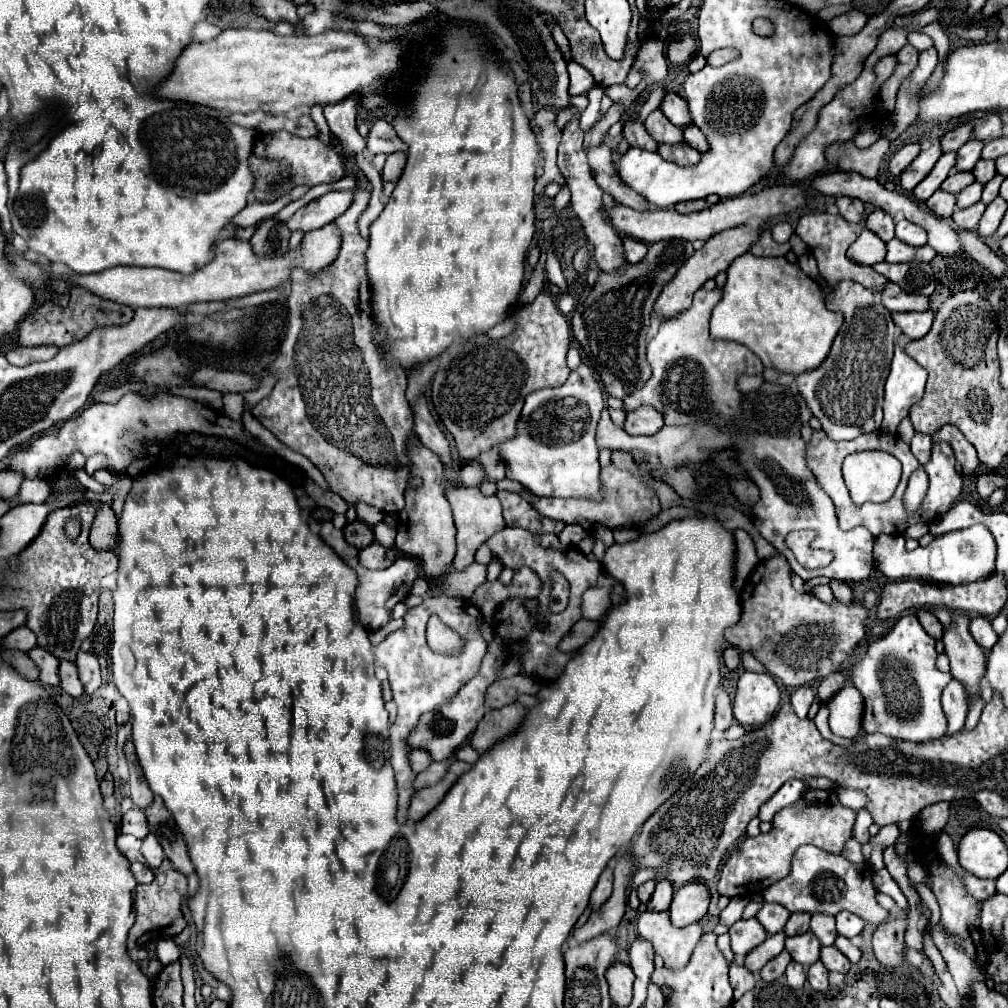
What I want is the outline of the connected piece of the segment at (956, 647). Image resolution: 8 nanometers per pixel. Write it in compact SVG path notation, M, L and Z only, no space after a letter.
M953 614L953 624L945 630L943 644L951 662L951 676L965 686L969 700L973 700L979 694L979 682L985 674L985 652L969 636L969 618L965 614Z

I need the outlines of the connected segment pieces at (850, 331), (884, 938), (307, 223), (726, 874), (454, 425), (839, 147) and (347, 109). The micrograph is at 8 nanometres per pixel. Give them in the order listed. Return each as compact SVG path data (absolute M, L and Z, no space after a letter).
M841 280L835 288L829 288L829 284L825 284L827 288L827 298L825 298L825 306L829 310L837 310L843 312L845 316L845 324L841 326L831 352L827 356L827 360L815 368L813 372L803 372L797 376L797 388L801 392L801 396L805 398L807 406L811 408L813 416L821 422L823 432L839 442L839 440L851 440L857 438L861 434L869 434L881 428L881 420L883 420L883 384L887 380L889 374L889 366L891 366L891 358L893 358L893 334L895 334L895 324L891 320L891 314L887 308L883 308L881 304L875 302L875 292L871 292L869 288L863 288L861 284L855 284L851 280Z
M895 918L889 922L883 922L873 932L873 952L875 958L887 966L897 968L903 964L903 934L907 928L907 918Z
M333 190L317 200L311 200L293 218L287 220L289 230L311 232L315 228L325 226L327 222L333 222L351 206L353 192L355 190Z
M809 788L795 804L781 808L773 818L773 828L767 834L755 838L745 836L735 852L727 858L720 870L717 884L721 896L747 896L753 894L761 884L777 882L791 870L791 856L803 844L813 844L825 852L841 854L845 842L851 838L857 812L843 806L835 790L813 790Z
M543 292L535 298L533 304L519 306L513 312L517 320L515 332L499 340L491 340L489 336L479 334L459 344L455 352L449 354L449 358L441 364L431 384L431 400L433 400L435 412L439 414L443 426L453 434L457 452L461 458L473 460L487 448L511 440L517 432L517 420L521 416L525 396L539 388L561 386L567 380L569 368L567 368L565 358L567 358L571 336L569 336L569 324L565 316L559 312L561 310L555 306L553 298L547 292Z
M851 140L847 142L835 142L825 148L825 158L829 164L841 168L841 170L853 170L867 178L877 178L881 156L887 152L889 142L877 140L869 150L859 150Z
M345 98L343 102L329 104L323 108L331 136L337 140L339 148L345 154L361 154L365 150L365 140L359 136L355 128L357 104L353 98Z

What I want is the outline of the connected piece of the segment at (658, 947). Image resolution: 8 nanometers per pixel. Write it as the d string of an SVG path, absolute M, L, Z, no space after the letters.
M643 912L639 916L639 936L655 946L655 952L663 958L667 968L679 970L687 966L693 948L703 936L703 928L697 922L675 928L669 920L669 912Z

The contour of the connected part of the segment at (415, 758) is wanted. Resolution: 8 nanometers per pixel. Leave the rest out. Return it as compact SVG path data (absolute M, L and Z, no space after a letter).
M413 750L411 754L409 754L409 760L411 760L411 768L419 774L419 772L423 772L423 770L427 770L429 768L429 764L433 762L433 758L429 756L429 752L427 750Z

